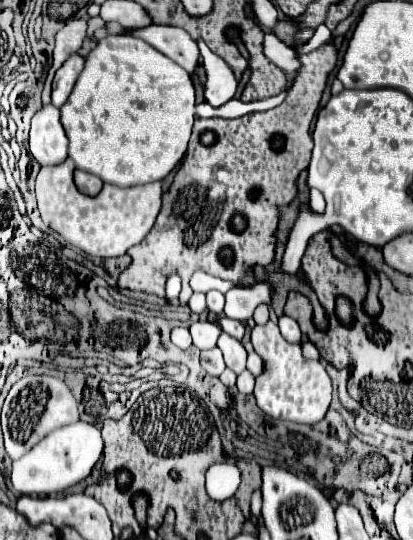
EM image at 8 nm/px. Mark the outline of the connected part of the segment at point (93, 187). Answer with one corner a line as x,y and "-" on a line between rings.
82,170
74,172
74,182
78,184
78,190
84,192
86,196
96,196
104,186
104,182
98,176
94,176
90,172
82,172

